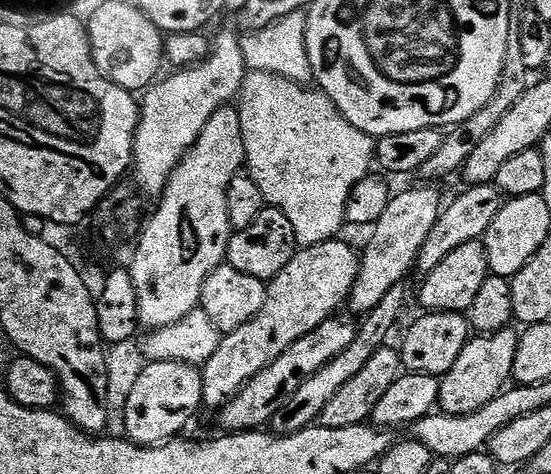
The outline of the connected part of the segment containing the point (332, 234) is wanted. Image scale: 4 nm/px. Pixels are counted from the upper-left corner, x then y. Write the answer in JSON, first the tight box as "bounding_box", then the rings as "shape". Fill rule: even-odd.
{"bounding_box":[238,71,374,247],"shape":[[[251,71],[244,78],[238,99],[244,137],[244,161],[254,184],[262,188],[265,203],[280,210],[294,227],[297,247],[333,241],[340,229],[345,229],[346,200],[354,192],[354,184],[362,180],[374,166],[374,139],[364,134],[319,88],[309,88],[270,72]]]}

